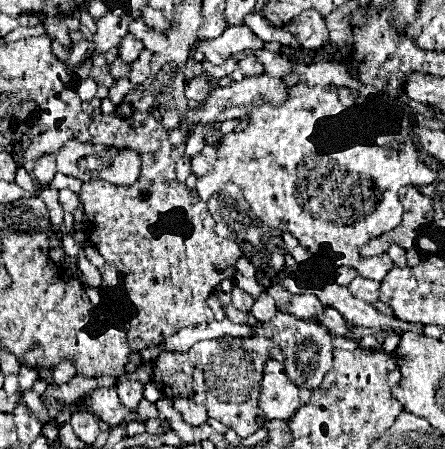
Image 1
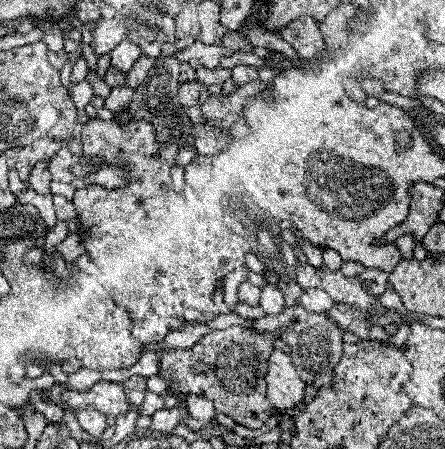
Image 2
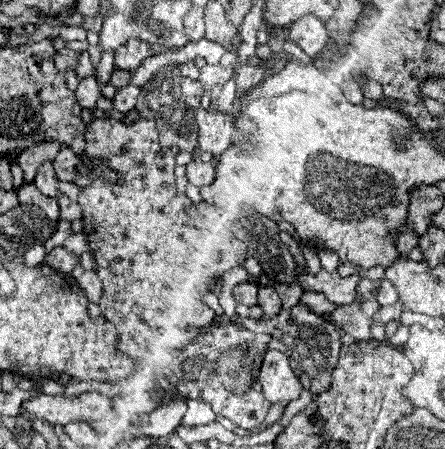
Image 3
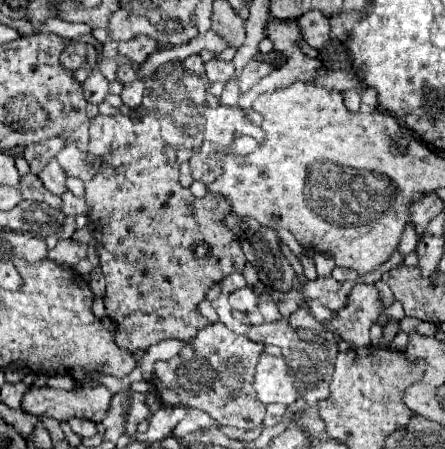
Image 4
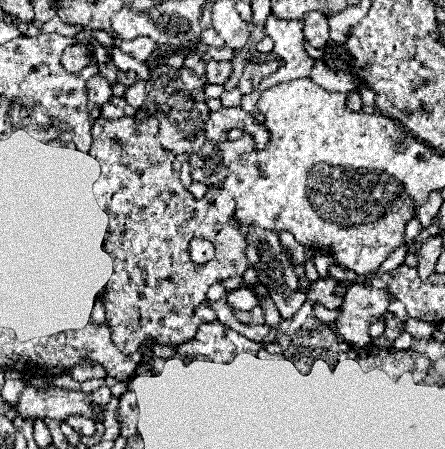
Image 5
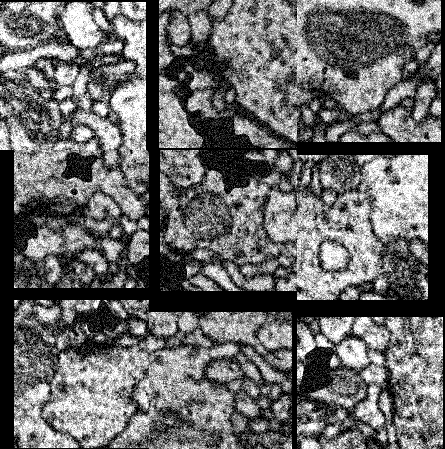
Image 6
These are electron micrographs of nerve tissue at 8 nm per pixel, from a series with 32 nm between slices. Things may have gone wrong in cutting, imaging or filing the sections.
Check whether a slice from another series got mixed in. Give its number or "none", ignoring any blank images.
none

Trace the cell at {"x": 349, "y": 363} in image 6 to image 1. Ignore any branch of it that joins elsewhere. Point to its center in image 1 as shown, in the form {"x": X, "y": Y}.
{"x": 45, "y": 167}

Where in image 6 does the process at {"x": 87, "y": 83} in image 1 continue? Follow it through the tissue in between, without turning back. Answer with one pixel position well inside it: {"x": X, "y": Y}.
{"x": 245, "y": 404}

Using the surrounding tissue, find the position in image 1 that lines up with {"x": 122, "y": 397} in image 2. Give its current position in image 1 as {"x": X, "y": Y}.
{"x": 115, "y": 403}

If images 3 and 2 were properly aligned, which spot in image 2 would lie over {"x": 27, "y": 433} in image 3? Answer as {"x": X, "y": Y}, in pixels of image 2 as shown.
{"x": 38, "y": 421}

